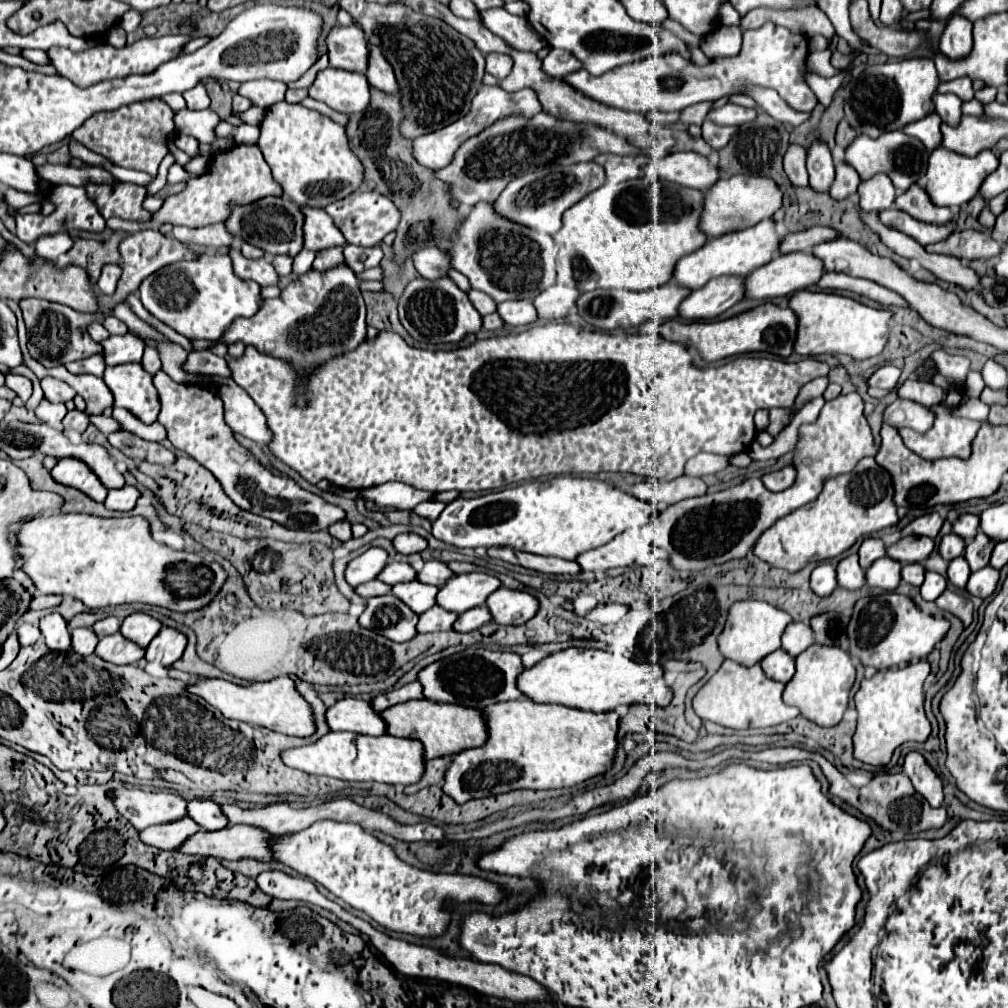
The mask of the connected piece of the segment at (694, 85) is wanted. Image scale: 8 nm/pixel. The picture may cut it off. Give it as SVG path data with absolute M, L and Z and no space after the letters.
M765 22L765 26L757 30L743 32L743 48L737 56L713 58L707 66L693 64L679 54L665 54L665 58L645 58L645 62L631 62L601 76L593 76L583 68L565 76L565 80L593 100L639 114L647 114L651 110L679 112L699 102L715 102L723 96L743 94L749 86L773 88L791 108L811 112L817 104L817 98L813 90L809 90L803 74L807 54L809 40L805 36L791 36L787 28Z

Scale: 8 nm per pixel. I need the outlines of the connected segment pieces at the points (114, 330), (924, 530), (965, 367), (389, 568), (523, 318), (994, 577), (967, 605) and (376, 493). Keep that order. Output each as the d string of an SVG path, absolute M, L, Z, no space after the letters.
M115 316L105 318L103 326L109 330L109 334L125 334L125 332L129 332L129 328L127 328L127 326L125 326L121 320L117 320Z
M931 512L931 514L925 514L925 516L919 516L915 518L911 524L907 524L903 528L903 536L907 534L915 534L915 536L929 536L929 538L935 538L939 534L943 526L943 518L939 512Z
M937 350L937 352L931 354L931 358L935 360L939 374L955 378L959 382L959 386L965 382L967 372L969 372L969 360L965 356L961 356L961 354L947 354L943 350Z
M389 562L381 570L377 580L393 586L393 584L399 584L399 582L411 582L411 580L415 580L415 576L417 576L417 572L409 564L405 564L405 562Z
M507 300L497 304L497 312L511 326L523 326L537 320L537 310L531 300Z
M985 566L985 568L971 574L971 578L967 582L967 592L971 596L987 598L987 596L993 594L997 582L999 582L999 570L991 568L991 566Z
M945 590L945 594L941 594L941 598L935 600L935 604L941 610L947 610L953 616L957 616L963 622L963 626L969 626L973 620L973 602L969 596L961 596L953 590Z
M387 482L385 488L361 490L361 496L373 500L379 506L395 506L401 510L413 510L419 502L433 498L429 492L415 490L413 486L401 484L401 482Z

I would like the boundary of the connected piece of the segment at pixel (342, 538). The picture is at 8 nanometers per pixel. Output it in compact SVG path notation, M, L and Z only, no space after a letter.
M337 522L333 526L329 526L327 530L333 538L337 538L339 542L347 542L351 538L351 524L349 522Z

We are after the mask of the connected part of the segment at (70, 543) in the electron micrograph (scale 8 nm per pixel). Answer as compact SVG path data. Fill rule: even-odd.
M51 514L35 516L23 522L17 532L21 548L21 570L31 578L41 594L61 594L81 600L87 608L107 608L121 604L155 604L175 612L189 612L207 606L225 582L225 570L217 562L199 560L197 554L171 550L155 542L149 534L149 524L141 516L131 518L97 518L89 514Z

